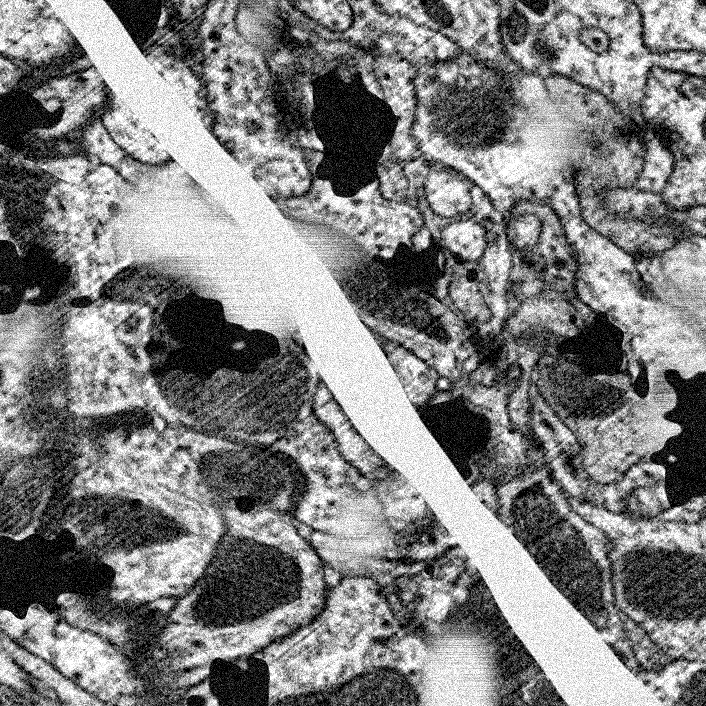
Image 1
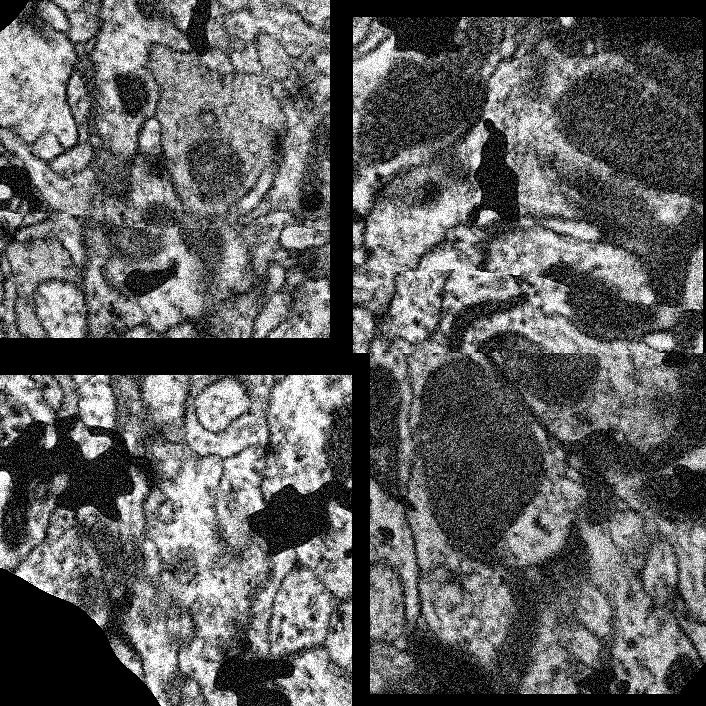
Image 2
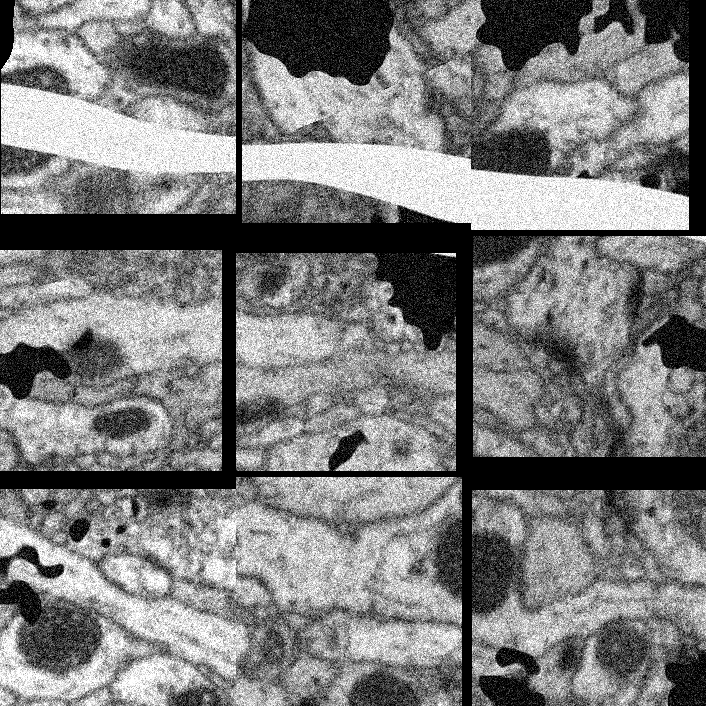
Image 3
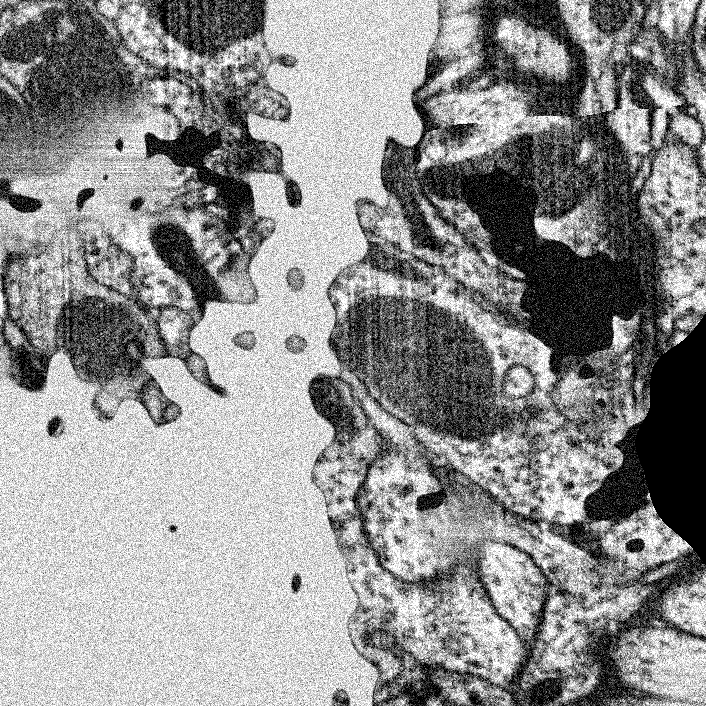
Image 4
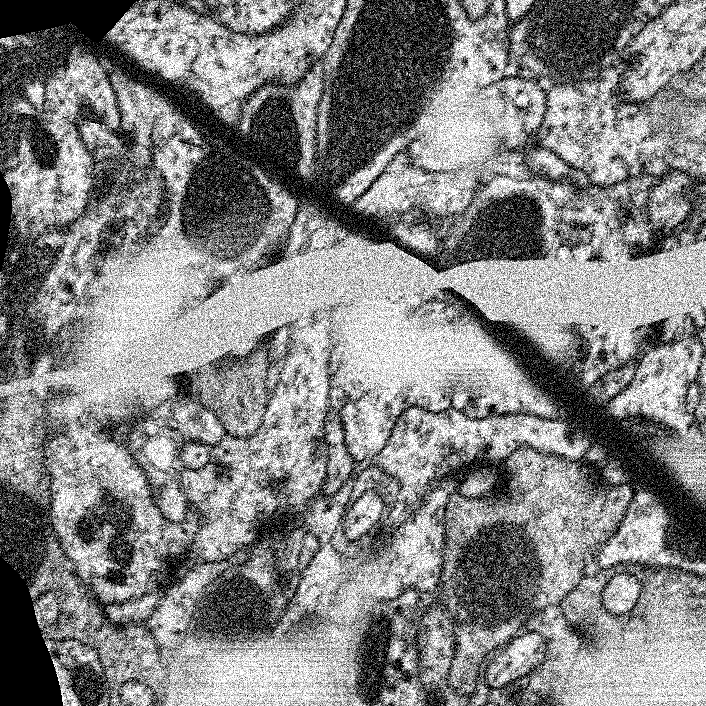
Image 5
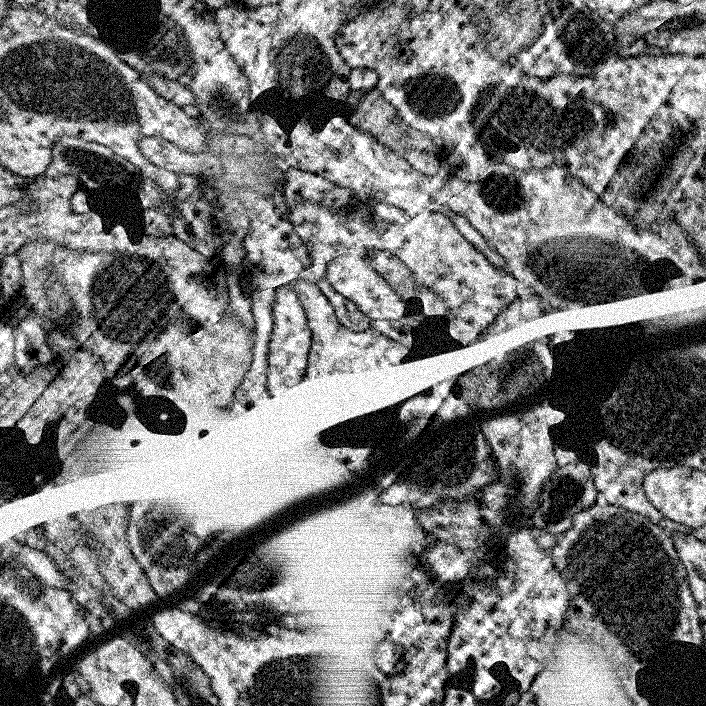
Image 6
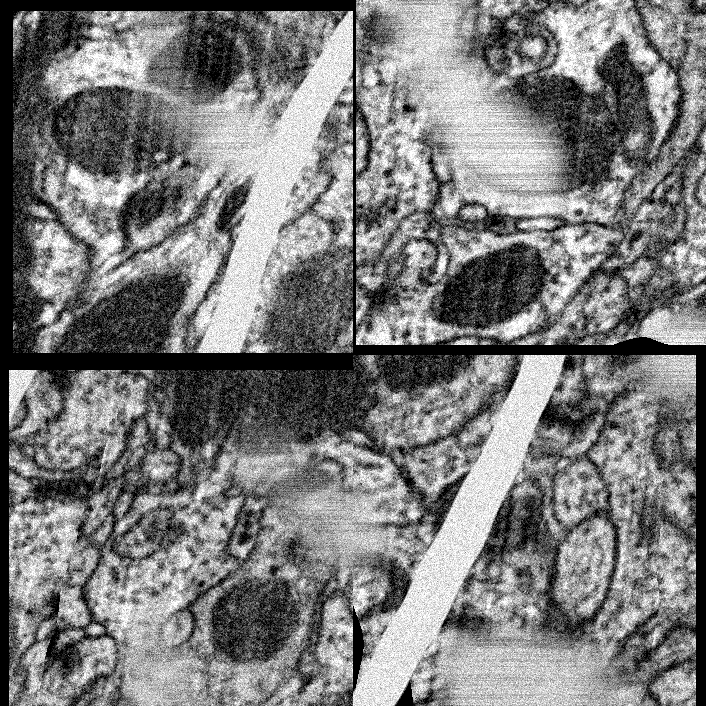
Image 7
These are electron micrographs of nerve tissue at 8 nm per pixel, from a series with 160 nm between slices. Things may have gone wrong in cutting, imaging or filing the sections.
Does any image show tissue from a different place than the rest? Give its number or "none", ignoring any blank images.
3

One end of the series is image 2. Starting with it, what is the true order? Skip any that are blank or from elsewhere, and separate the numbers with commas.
2, 1, 4, 7, 5, 6

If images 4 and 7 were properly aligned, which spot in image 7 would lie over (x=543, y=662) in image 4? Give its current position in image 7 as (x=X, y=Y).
(x=597, y=619)

